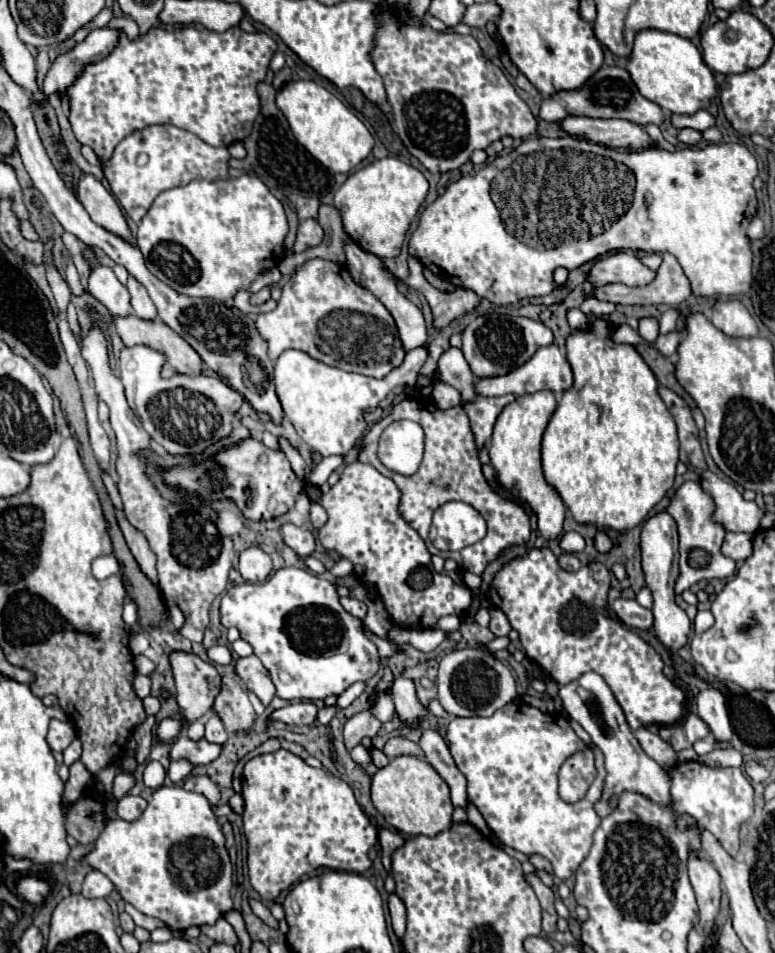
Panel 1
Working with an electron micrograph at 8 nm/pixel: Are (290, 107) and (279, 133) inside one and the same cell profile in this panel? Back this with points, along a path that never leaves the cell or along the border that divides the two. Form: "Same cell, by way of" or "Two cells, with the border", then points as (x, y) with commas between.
Two cells, with the border (277, 90), (277, 107), (287, 118), (295, 139), (319, 163), (322, 163), (330, 170), (333, 175)

